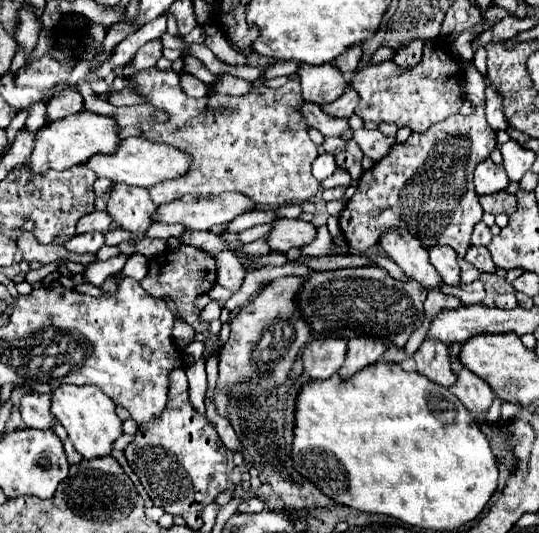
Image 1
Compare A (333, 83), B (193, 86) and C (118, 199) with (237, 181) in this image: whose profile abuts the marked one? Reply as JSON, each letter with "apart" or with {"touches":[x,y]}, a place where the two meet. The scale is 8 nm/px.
{"A":{"touches":[301,89]},"B":{"touches":[186,93]},"C":{"touches":[152,198]}}

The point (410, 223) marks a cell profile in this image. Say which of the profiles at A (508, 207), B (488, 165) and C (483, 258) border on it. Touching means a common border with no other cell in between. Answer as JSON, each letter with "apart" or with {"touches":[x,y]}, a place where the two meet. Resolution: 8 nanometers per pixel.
{"A":{"touches":[480,204]},"B":{"touches":[473,175]},"C":{"touches":[466,252]}}

